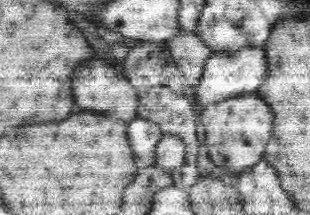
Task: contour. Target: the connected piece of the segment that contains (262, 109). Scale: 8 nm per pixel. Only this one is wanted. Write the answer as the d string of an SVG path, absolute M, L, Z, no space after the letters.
M257 93L240 94L219 102L203 104L199 122L205 126L206 144L211 159L217 167L227 167L235 174L247 165L255 165L267 152L267 142L272 137L274 113L270 103Z

